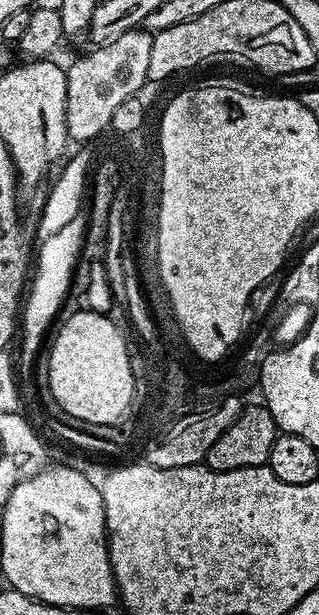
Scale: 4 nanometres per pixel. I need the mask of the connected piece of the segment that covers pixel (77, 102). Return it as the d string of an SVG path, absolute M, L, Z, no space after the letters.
M134 29L123 33L111 45L93 47L86 55L81 55L73 64L68 64L65 76L67 77L67 133L70 140L78 139L81 145L85 145L88 139L101 135L110 130L112 113L123 101L136 96L141 86L147 83L147 65L151 61L151 45L153 35L144 29Z

